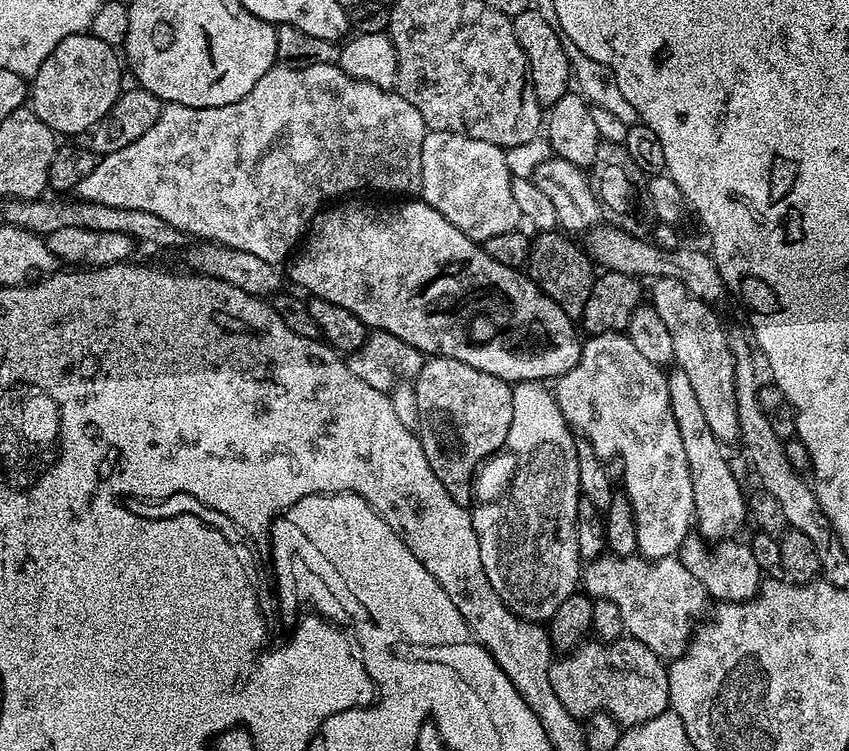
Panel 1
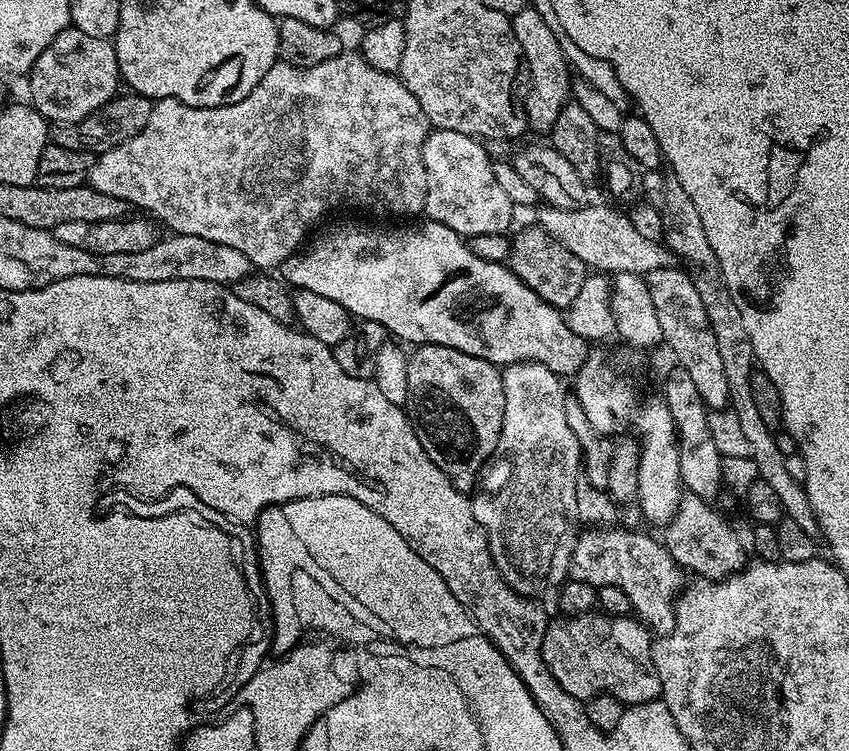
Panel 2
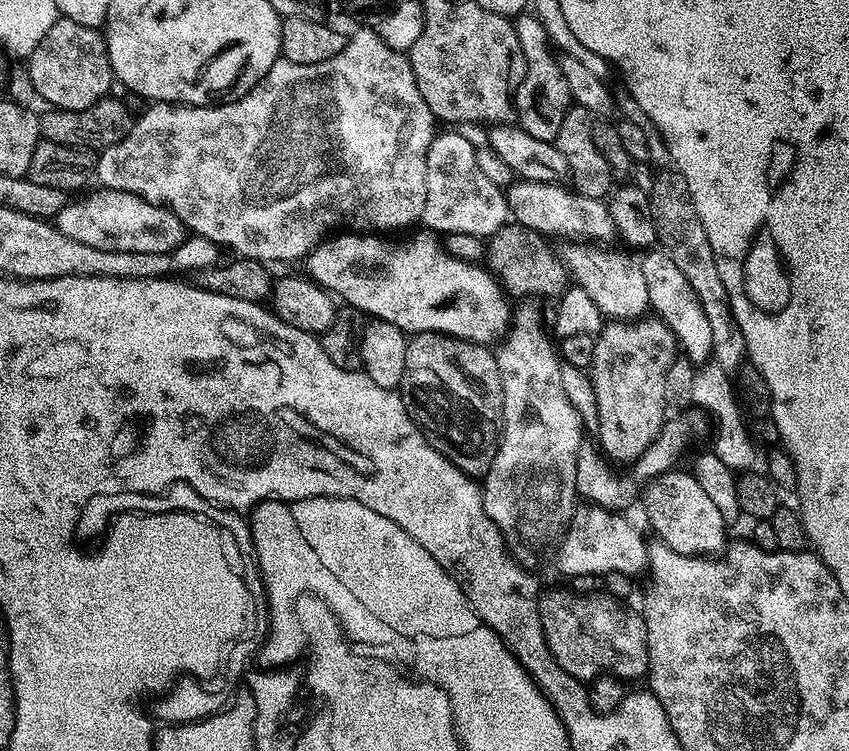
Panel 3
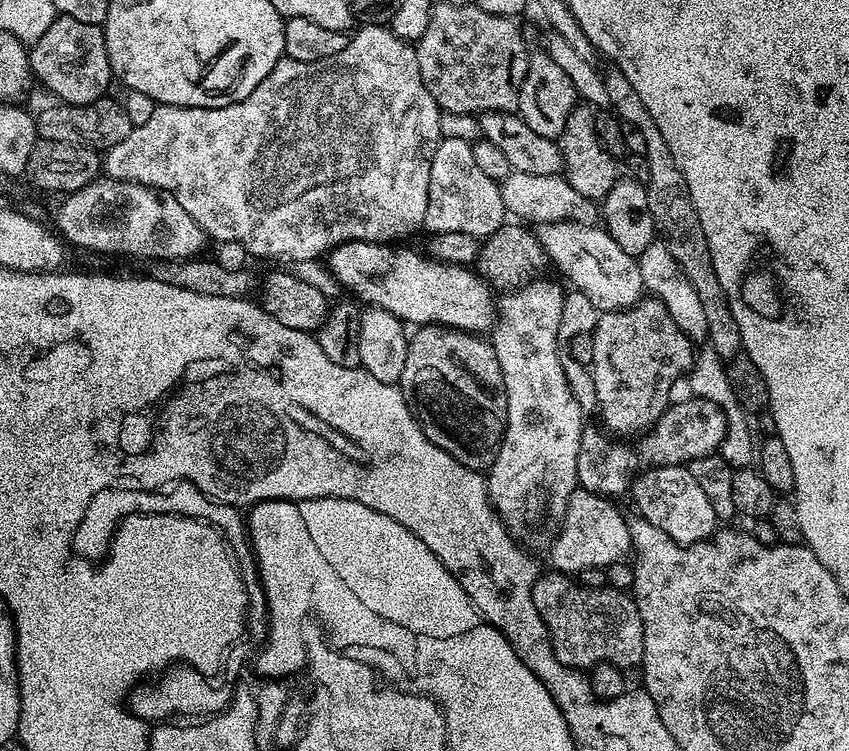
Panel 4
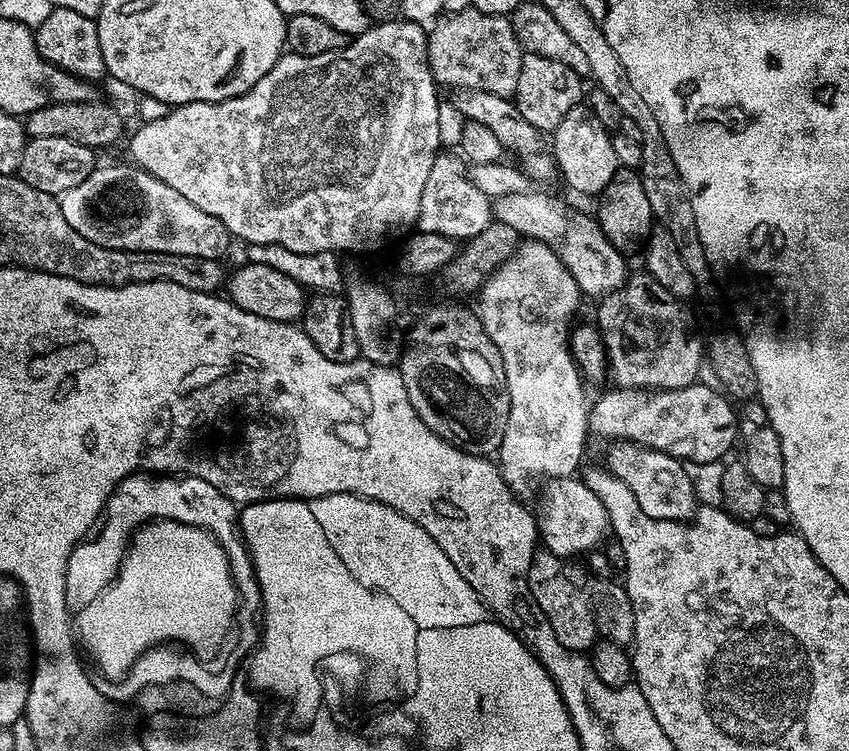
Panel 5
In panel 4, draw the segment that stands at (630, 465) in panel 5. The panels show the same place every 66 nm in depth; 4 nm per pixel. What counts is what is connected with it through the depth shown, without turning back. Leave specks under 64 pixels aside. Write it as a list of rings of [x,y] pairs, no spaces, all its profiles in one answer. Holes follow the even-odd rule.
[[[653,465],[645,469],[631,485],[639,515],[646,522],[658,526],[667,536],[679,544],[694,544],[709,539],[717,531],[718,521],[714,506],[710,504],[701,485],[692,477],[685,465]]]

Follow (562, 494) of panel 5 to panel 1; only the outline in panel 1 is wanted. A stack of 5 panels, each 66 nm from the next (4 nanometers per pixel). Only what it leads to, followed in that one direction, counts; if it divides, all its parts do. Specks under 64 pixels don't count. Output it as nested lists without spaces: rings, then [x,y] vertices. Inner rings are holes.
[[[601,554],[583,565],[582,588],[592,598],[614,602],[621,611],[623,631],[631,639],[650,646],[661,658],[675,658],[686,651],[698,621],[705,615],[704,603],[710,600],[702,582],[682,566],[676,554],[653,560],[640,554]]]

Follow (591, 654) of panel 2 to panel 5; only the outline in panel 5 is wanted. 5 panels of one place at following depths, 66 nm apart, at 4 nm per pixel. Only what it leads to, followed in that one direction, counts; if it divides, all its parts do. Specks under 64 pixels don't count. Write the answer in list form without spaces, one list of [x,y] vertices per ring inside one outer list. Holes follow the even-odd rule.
[[[540,550],[532,558],[526,588],[549,620],[558,641],[569,651],[583,653],[601,642],[621,646],[633,643],[634,610],[627,592],[615,579],[596,577],[583,563]]]

